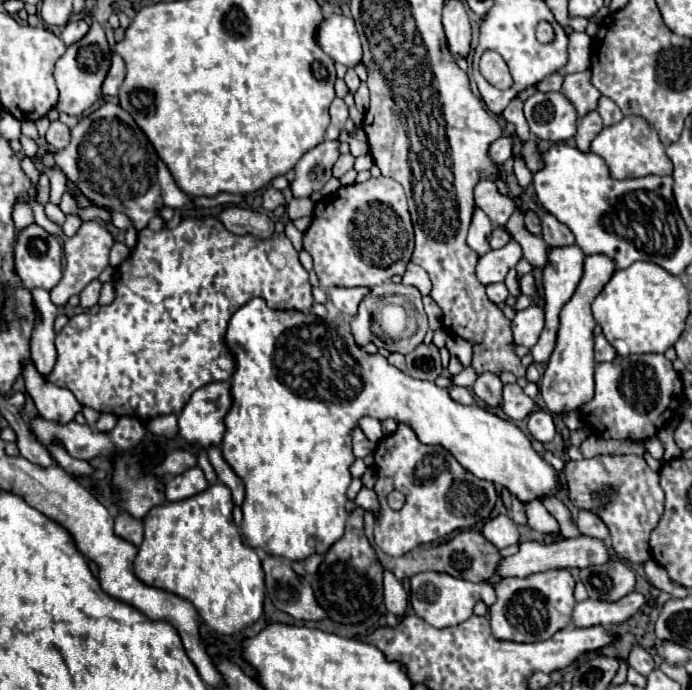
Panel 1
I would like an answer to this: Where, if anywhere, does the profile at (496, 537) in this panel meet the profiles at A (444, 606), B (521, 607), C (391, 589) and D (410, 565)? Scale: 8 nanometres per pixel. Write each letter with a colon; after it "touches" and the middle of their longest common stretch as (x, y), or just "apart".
A: apart
B: apart
C: apart
D: touches (488, 539)

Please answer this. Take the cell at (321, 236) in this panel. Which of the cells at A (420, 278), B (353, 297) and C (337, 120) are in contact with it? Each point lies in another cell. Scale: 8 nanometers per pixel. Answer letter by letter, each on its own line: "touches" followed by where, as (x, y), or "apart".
A: touches (406, 267)
B: touches (349, 287)
C: apart

